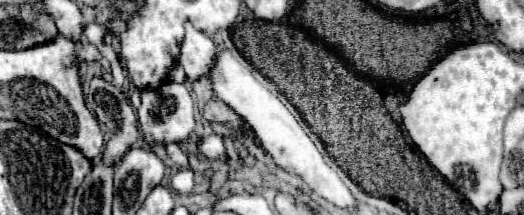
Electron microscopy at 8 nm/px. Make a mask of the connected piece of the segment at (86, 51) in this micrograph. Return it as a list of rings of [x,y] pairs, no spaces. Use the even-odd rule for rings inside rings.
[[[79,40],[75,42],[75,60],[77,64],[83,64],[83,62],[101,62],[101,64],[107,64],[105,56],[99,52],[99,48],[91,42],[85,42],[85,40]]]

